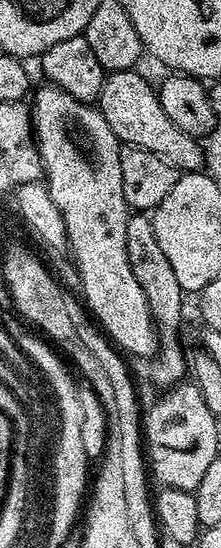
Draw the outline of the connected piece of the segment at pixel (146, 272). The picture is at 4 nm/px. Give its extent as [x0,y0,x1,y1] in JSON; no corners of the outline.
[125,214,189,390]

